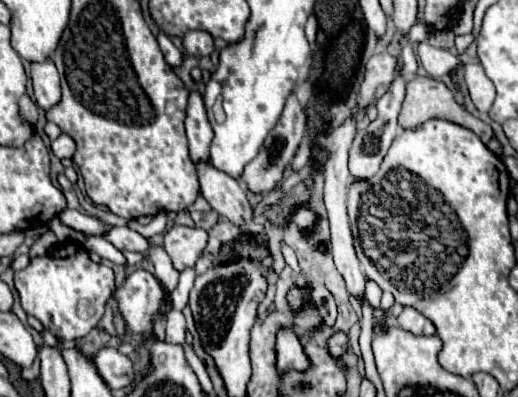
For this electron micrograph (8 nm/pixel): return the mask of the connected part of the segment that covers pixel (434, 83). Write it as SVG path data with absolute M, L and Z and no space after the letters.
M415 77L407 83L407 89L405 89L405 99L403 99L403 105L401 105L401 113L399 113L399 125L403 129L413 129L413 127L419 127L423 125L425 121L429 119L445 119L445 121L451 121L451 123L457 123L469 131L473 131L485 145L491 141L491 135L493 135L493 129L483 123L481 119L473 117L471 113L467 113L463 107L457 105L455 97L453 97L453 91L445 87L443 81L439 79L433 79L433 77Z

